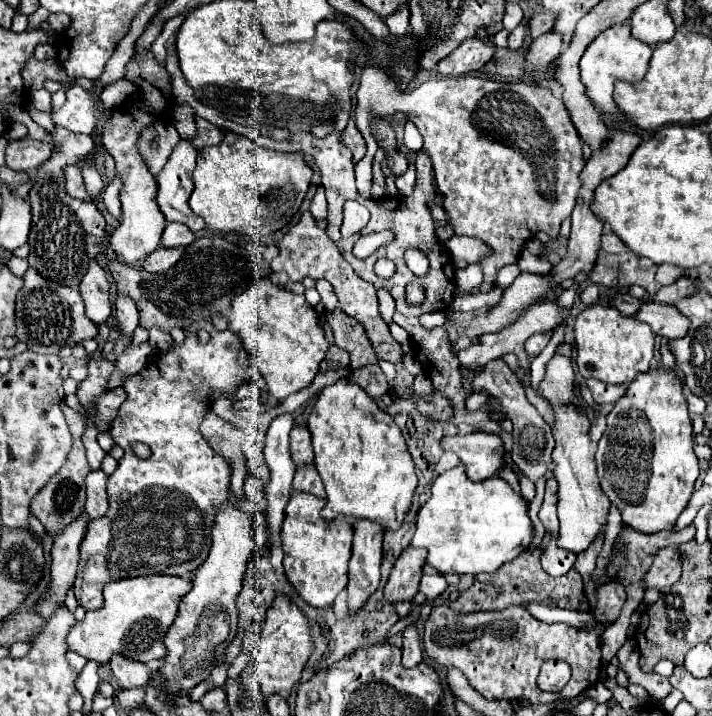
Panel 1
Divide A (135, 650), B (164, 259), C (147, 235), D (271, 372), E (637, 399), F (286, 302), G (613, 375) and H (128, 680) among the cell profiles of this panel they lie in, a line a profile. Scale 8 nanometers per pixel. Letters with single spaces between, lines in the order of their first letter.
A
B
C
D F
E
G
H

